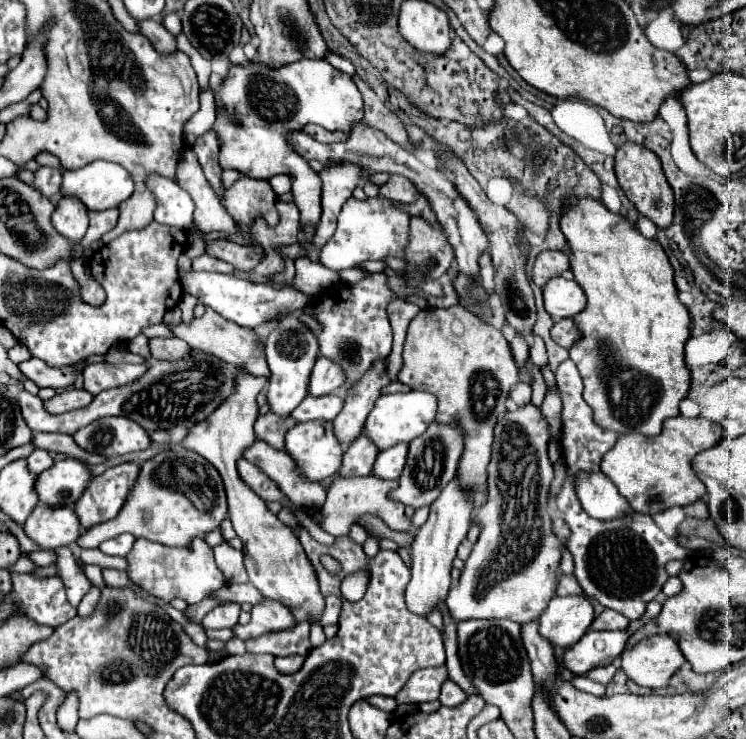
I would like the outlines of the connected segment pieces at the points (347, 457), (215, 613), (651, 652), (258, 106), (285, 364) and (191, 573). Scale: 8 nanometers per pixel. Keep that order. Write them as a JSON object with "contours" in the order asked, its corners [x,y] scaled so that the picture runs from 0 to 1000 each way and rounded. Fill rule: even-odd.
{"contours":[[[[485,586],[485,589],[483,589],[480,594],[475,594],[475,597],[469,599],[469,605],[464,608],[456,643],[461,643],[461,645],[496,643],[507,613],[509,613],[509,610],[501,605],[501,599],[496,599],[496,594],[491,594],[491,589]]],[[[319,816],[292,819],[290,824],[284,824],[284,827],[271,838],[271,846],[273,846],[276,851],[314,848],[314,846],[319,843],[319,832],[322,832],[322,819],[319,819]]],[[[874,859],[831,889],[834,908],[861,930],[893,930],[898,916],[920,897],[898,859]]],[[[405,80],[397,85],[389,85],[383,91],[357,91],[346,83],[335,83],[335,88],[311,88],[306,101],[300,104],[295,120],[287,126],[290,134],[290,164],[284,175],[292,183],[295,191],[295,223],[300,229],[314,229],[327,234],[335,242],[362,242],[367,237],[386,237],[391,245],[391,264],[394,275],[402,283],[402,302],[426,302],[429,296],[429,240],[413,226],[413,218],[397,210],[397,204],[386,196],[383,180],[386,177],[402,177],[408,169],[421,166],[429,172],[437,172],[440,177],[461,177],[469,180],[472,169],[488,158],[485,150],[485,129],[480,118],[475,115],[472,104],[466,99],[458,99],[448,93],[440,83],[418,83]]],[[[389,426],[383,432],[375,432],[373,442],[365,445],[354,467],[357,467],[357,488],[365,505],[359,516],[359,545],[367,559],[389,562],[413,535],[416,502],[426,486],[426,459],[399,429]]],[[[182,729],[177,746],[169,751],[172,770],[169,778],[185,794],[201,800],[204,808],[212,808],[223,816],[231,811],[247,811],[252,819],[271,813],[273,808],[284,805],[292,794],[303,792],[298,773],[290,767],[284,740],[273,729],[260,729],[255,740],[223,740],[206,732]]]]}

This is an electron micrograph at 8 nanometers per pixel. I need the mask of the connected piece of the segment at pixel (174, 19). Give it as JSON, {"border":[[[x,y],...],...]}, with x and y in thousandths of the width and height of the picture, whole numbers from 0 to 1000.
{"border":[[[225,18],[220,26],[217,26],[217,34],[231,45],[231,47],[239,47],[244,42],[244,34],[241,34],[241,23],[239,18]]]}

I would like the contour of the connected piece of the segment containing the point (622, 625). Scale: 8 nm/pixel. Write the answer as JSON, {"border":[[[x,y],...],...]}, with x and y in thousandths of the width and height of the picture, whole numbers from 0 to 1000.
{"border":[[[810,824],[791,846],[791,854],[818,854],[818,851],[839,851],[842,848],[842,838],[836,832],[831,832],[828,827],[820,824]]]}

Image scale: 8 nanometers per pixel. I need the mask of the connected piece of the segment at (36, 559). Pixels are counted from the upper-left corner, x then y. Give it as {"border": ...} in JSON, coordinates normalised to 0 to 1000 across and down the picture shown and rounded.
{"border":[[[48,746],[48,748],[38,748],[38,756],[51,767],[62,767],[64,762],[75,759],[75,748],[72,746]]]}

